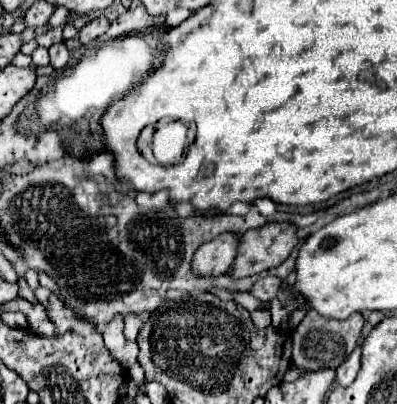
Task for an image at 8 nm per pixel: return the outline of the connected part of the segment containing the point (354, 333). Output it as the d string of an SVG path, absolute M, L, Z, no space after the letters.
M308 312L306 318L296 326L294 336L292 336L292 362L294 366L302 370L322 370L322 368L338 368L342 360L354 350L362 336L362 326L364 326L364 316L360 312L352 314L346 320L334 320L328 316L322 316L318 312Z

